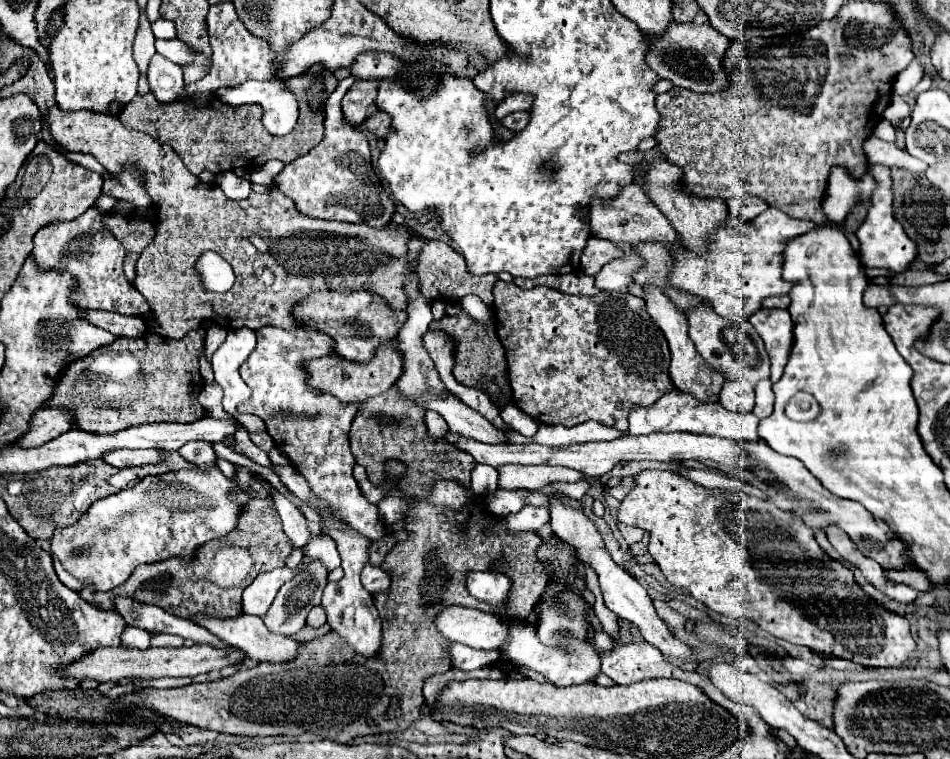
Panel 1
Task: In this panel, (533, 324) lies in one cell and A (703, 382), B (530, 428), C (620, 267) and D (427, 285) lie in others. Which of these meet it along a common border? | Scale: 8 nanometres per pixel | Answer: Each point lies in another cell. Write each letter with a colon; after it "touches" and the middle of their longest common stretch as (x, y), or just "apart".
A: touches (665, 339)
B: touches (524, 412)
C: touches (615, 292)
D: touches (493, 294)

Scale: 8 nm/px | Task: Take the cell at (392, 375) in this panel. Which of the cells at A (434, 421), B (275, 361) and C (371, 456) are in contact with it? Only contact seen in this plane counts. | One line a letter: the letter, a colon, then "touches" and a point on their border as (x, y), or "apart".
A: apart
B: touches (320, 389)
C: touches (377, 395)

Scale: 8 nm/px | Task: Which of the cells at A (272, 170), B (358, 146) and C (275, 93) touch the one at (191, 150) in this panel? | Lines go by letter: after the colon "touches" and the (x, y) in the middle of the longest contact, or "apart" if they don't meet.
A: touches (267, 161)
B: touches (317, 144)
C: touches (262, 109)

